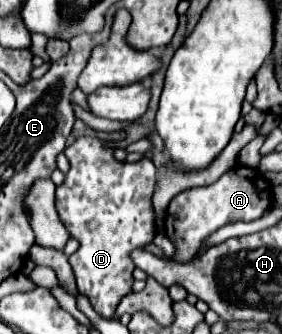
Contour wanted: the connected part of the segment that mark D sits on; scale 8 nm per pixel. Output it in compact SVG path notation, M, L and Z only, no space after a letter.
M79 137L65 149L69 159L69 171L65 173L65 181L55 189L55 207L59 209L59 219L67 225L67 233L79 241L79 249L69 257L73 267L77 289L89 297L93 309L101 317L111 317L119 301L131 291L133 285L133 261L131 251L141 249L155 237L155 213L151 205L151 195L157 179L157 169L151 159L141 159L137 163L117 161L113 157L113 149L107 147L107 141L97 137Z

